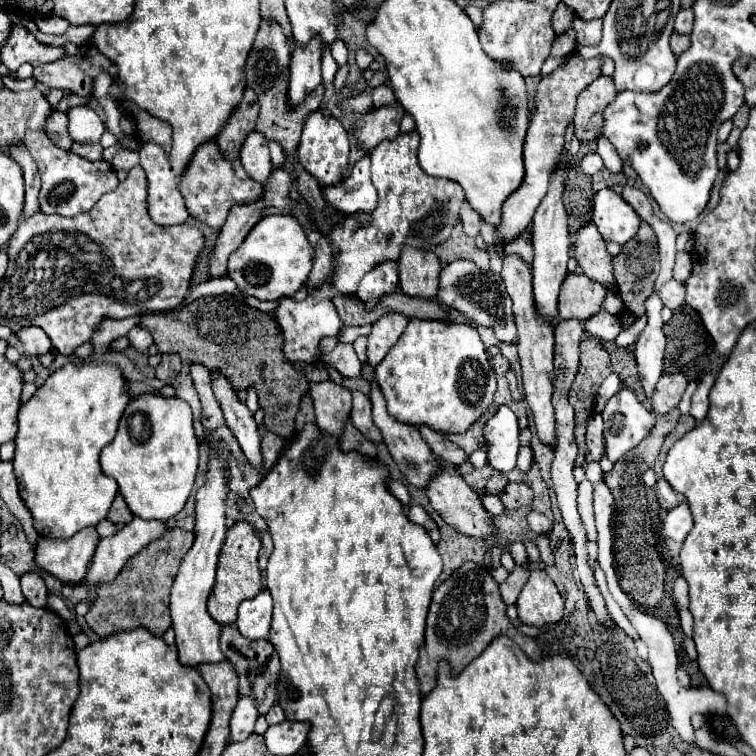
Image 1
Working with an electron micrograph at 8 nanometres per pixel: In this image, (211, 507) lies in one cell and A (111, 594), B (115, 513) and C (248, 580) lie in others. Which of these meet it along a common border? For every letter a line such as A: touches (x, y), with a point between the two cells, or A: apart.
A: touches (175, 577)
B: apart
C: touches (214, 581)

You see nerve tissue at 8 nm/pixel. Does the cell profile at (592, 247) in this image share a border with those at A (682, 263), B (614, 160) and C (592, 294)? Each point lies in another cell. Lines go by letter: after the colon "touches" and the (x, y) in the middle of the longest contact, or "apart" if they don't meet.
A: apart
B: apart
C: touches (596, 281)

